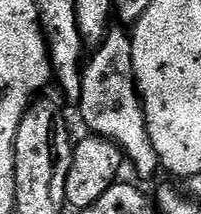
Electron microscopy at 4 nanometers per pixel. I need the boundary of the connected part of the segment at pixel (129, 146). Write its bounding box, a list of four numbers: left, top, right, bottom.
[78,27,160,179]

